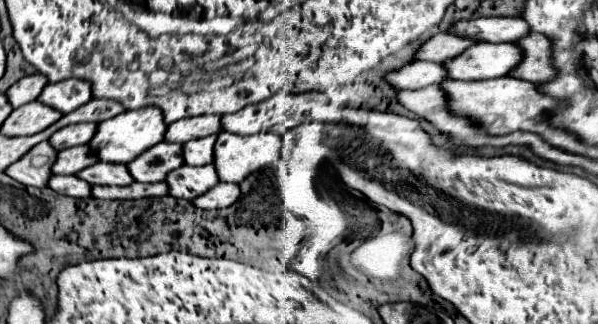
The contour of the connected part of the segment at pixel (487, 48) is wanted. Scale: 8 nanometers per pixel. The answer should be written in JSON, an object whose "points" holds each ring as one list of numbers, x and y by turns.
{"points":[[476,43,446,63,450,79,474,81,504,77,518,67,524,51,518,43]]}

